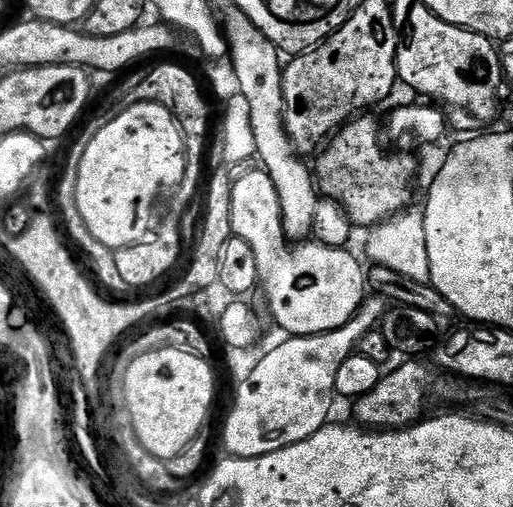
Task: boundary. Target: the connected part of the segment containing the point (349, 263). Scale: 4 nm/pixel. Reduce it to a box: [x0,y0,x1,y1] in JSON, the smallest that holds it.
[232,167,368,337]

